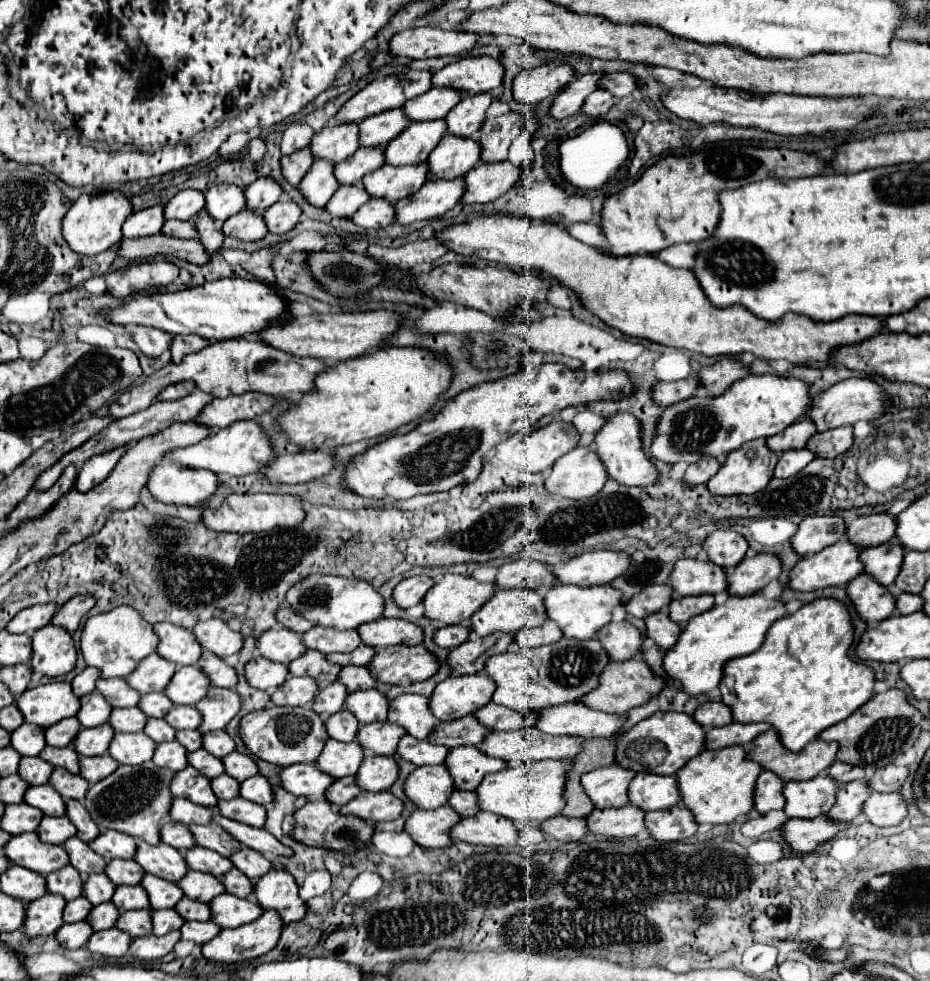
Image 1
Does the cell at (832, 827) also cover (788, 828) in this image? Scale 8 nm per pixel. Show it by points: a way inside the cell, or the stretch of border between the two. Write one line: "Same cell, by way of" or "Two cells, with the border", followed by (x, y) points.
Same cell, by way of (810, 828)

